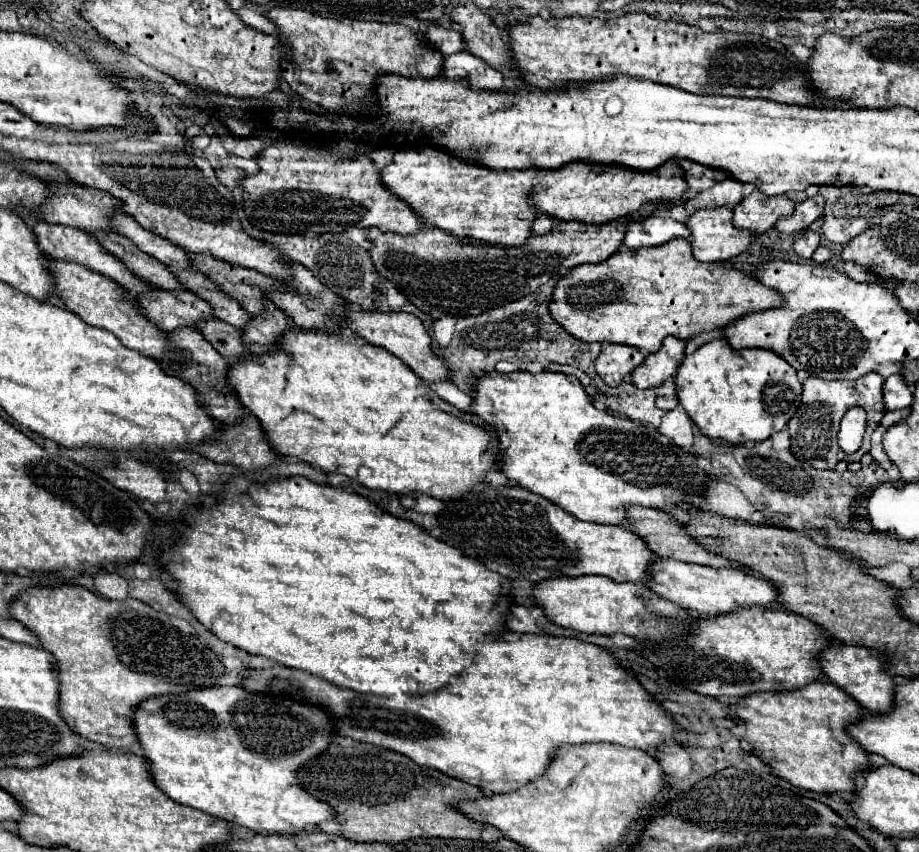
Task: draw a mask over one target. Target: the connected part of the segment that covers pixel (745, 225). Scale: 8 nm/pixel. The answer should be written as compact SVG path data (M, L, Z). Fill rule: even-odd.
M751 191L749 197L739 201L733 209L733 225L741 229L751 229L761 235L775 225L783 215L791 215L795 203L787 195L767 197L761 191Z

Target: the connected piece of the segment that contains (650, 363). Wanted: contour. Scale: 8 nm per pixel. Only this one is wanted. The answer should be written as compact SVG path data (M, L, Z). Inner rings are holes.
M667 337L657 353L645 357L645 361L633 371L633 385L639 389L653 389L663 385L675 375L677 367L685 357L685 341L677 337Z

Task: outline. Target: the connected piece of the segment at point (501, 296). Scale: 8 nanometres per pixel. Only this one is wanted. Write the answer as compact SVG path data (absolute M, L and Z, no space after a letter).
M645 205L639 213L611 221L605 225L587 225L581 221L559 221L547 235L531 235L521 247L501 247L489 243L465 243L455 235L449 235L437 227L425 227L415 235L381 233L371 227L365 229L371 243L369 255L381 277L391 281L399 293L415 303L431 319L443 315L467 317L481 315L491 307L499 307L517 301L555 275L565 275L569 269L583 263L601 263L613 255L623 239L623 225L629 219L645 219L653 213L651 205Z

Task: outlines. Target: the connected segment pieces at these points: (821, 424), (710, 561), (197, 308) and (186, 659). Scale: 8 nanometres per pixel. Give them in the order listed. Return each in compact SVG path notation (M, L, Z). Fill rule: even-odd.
M869 373L857 381L823 381L819 377L807 377L803 383L801 405L787 423L787 431L791 435L791 453L797 455L797 459L807 461L815 469L833 469L837 461L859 461L861 455L869 451L871 433L875 431L875 427L879 425L885 413L883 395L881 395L883 381L885 379L879 373ZM851 405L859 405L867 411L867 429L865 429L865 439L861 449L853 455L847 455L837 445L837 431L839 431L839 421L843 413Z
M631 505L627 513L629 513L627 523L631 525L631 531L635 531L641 539L645 539L647 545L649 545L649 549L655 551L659 557L669 557L669 559L697 563L697 565L709 565L709 567L717 567L717 569L729 567L729 569L747 571L739 563L733 563L733 561L729 561L725 557L713 555L709 549L699 547L699 543L687 533L687 527L681 521L677 521L671 513L665 513L665 511L659 511L659 509L649 509L649 507L637 507L637 505Z
M159 289L153 299L147 295L137 295L141 299L141 309L151 311L151 319L165 331L175 331L179 327L197 327L201 319L213 319L209 303L201 297L185 293L169 293Z
M61 585L53 591L27 591L9 609L57 659L61 717L75 733L111 751L129 751L139 743L133 715L145 699L207 689L219 681L219 675L211 671L211 661L221 665L219 657L197 635L179 631L167 613L155 611L143 601L109 601L83 587Z

